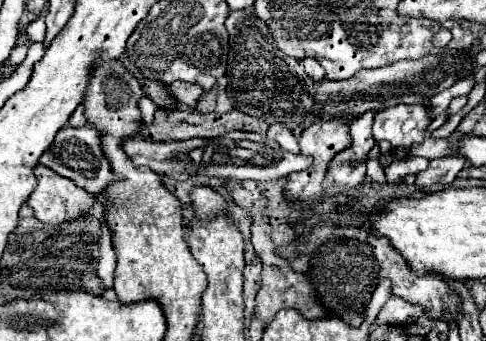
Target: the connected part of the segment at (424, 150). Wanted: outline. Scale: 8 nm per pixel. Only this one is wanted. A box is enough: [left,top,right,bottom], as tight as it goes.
[408,137,450,159]

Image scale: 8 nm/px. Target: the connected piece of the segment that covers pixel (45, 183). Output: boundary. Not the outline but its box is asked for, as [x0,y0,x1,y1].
[28,165,94,225]

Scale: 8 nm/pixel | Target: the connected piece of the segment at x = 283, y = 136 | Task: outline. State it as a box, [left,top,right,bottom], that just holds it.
[268,125,298,153]

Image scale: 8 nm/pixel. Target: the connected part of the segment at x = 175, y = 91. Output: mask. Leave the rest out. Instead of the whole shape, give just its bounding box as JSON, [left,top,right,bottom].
[168,81,204,103]

